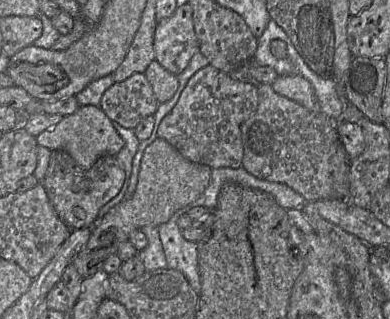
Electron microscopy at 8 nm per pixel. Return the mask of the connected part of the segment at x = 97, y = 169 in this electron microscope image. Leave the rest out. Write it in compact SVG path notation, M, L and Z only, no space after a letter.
M53 151L42 182L50 204L57 216L71 230L89 228L99 210L121 190L125 172L113 156L100 157L92 167L85 169L64 151Z

